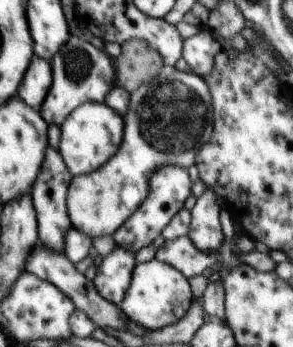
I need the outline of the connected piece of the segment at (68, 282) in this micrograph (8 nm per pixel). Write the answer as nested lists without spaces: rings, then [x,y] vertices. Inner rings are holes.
[[[40,242],[36,245],[29,255],[26,262],[27,273],[36,274],[39,278],[51,282],[61,292],[68,296],[77,309],[82,310],[93,322],[96,327],[104,329],[106,326],[117,330],[126,330],[128,318],[121,310],[120,305],[109,302],[102,297],[95,288],[94,282],[88,280],[84,274],[77,272],[75,266],[63,256],[63,254],[53,254],[53,251],[46,249]]]

